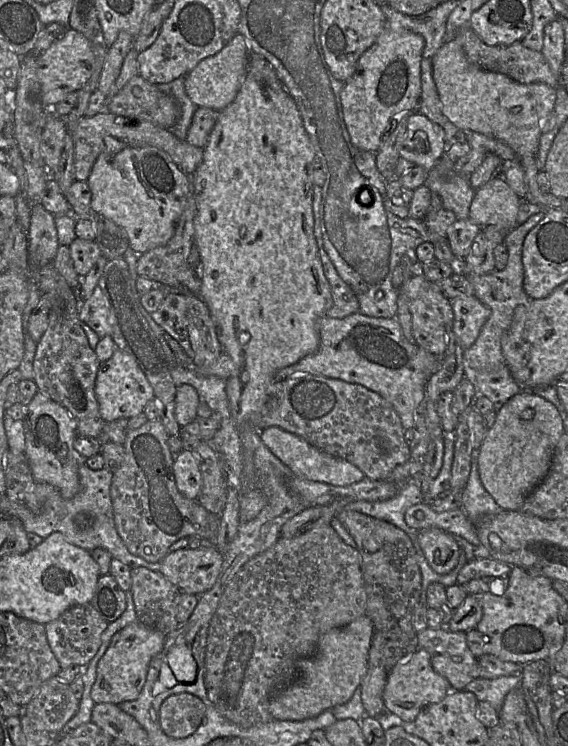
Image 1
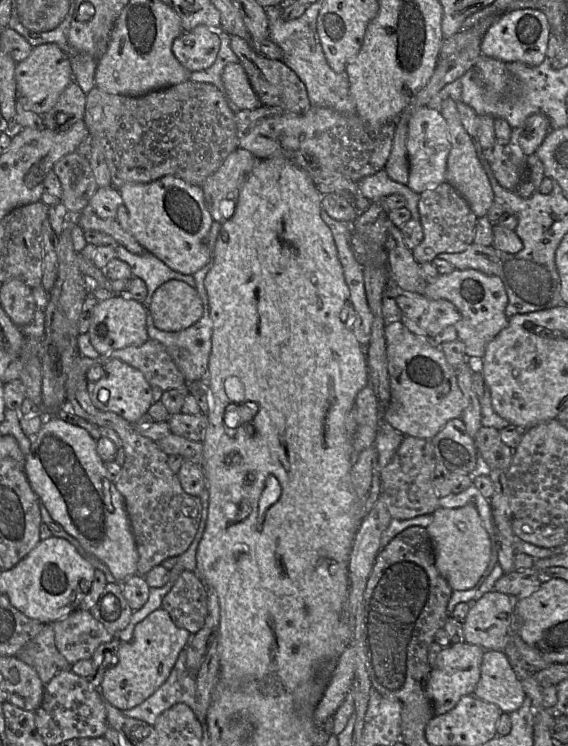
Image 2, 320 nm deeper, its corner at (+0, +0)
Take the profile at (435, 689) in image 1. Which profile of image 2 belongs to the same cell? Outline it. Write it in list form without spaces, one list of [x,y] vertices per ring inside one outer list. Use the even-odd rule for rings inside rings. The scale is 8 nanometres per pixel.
[[[466,642],[450,644],[442,648],[435,664],[430,669],[427,694],[431,700],[434,715],[439,716],[453,709],[460,698],[473,695],[480,678],[484,649]]]

